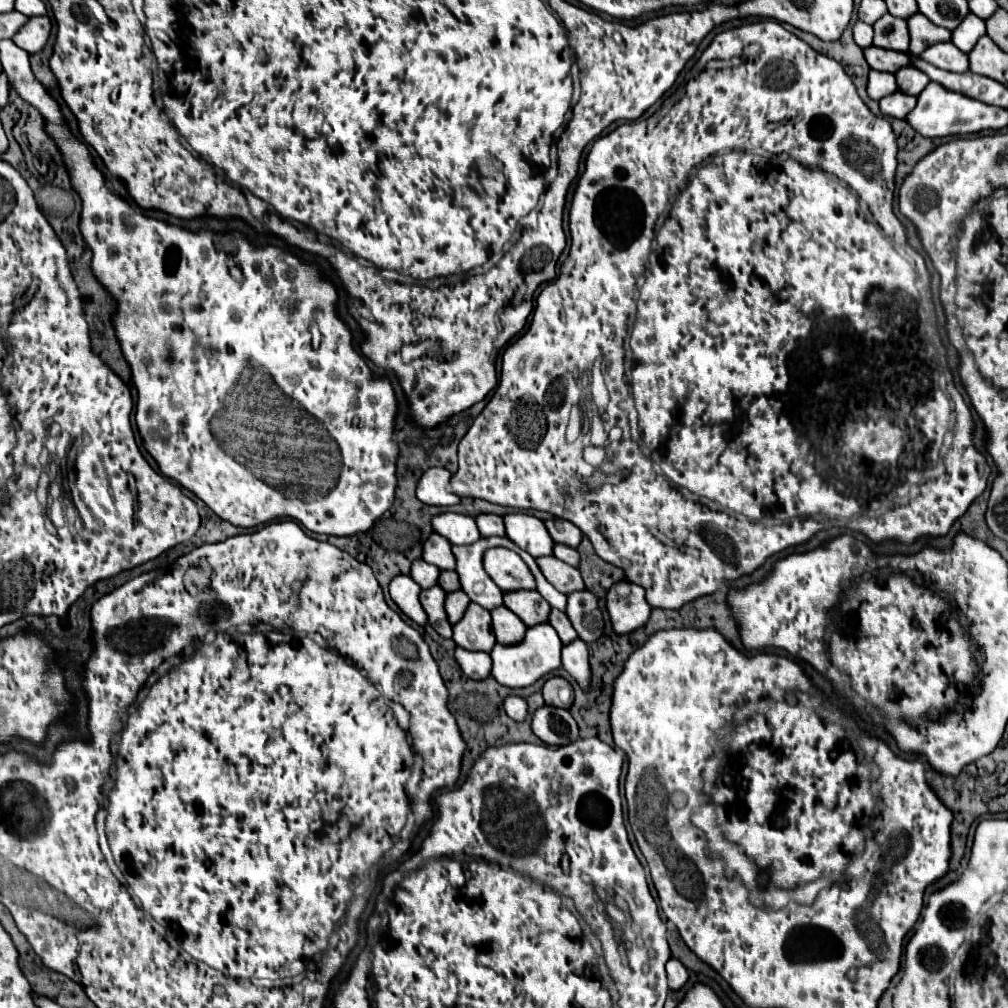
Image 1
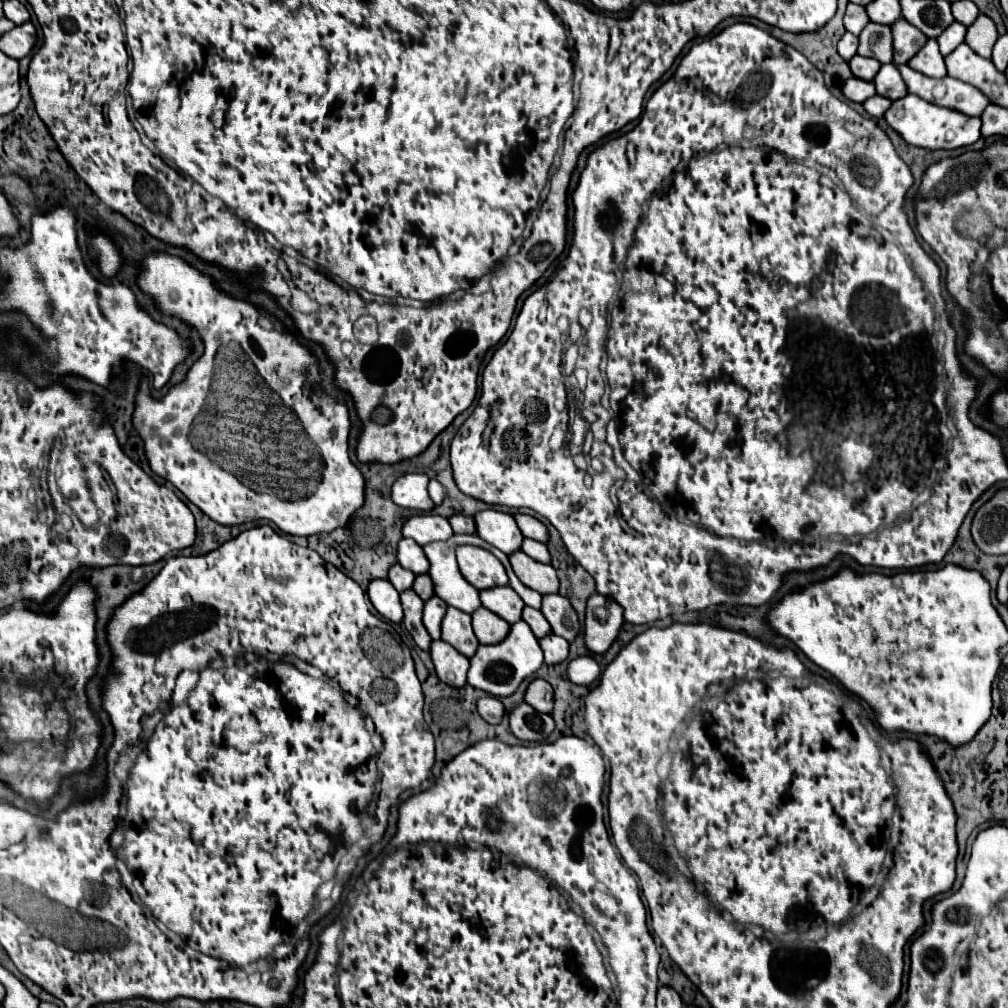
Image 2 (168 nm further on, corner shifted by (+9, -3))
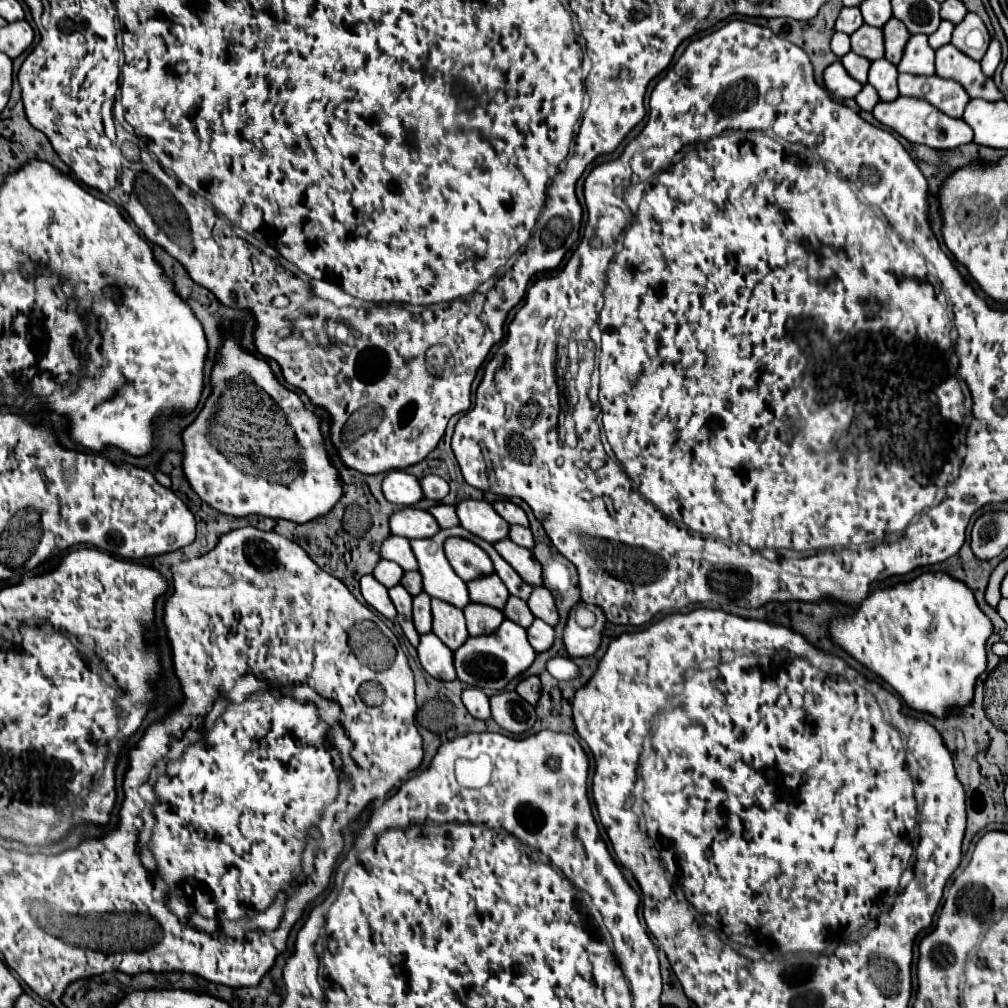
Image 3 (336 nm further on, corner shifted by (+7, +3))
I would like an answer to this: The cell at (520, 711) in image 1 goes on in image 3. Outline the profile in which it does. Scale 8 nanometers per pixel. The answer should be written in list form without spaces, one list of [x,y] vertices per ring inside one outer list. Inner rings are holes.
[[[469,687],[463,691],[463,703],[469,709],[469,713],[477,719],[489,719],[491,717],[491,705],[489,705],[489,697],[477,689],[477,687]]]

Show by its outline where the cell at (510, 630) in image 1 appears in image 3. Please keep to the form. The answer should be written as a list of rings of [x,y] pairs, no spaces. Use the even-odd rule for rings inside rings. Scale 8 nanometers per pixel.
[[[469,603],[463,609],[463,613],[467,619],[467,631],[473,637],[493,633],[505,619],[505,615],[499,609],[493,609],[489,605],[481,605],[481,603]]]

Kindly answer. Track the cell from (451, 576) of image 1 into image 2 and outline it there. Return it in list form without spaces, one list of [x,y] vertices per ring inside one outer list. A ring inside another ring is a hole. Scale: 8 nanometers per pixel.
[[[417,575],[415,583],[413,583],[413,591],[415,591],[423,601],[427,601],[429,597],[433,597],[431,577],[429,577],[429,575]]]

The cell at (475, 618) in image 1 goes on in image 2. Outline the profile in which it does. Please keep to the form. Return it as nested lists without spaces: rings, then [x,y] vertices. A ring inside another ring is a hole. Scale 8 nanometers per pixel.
[[[447,607],[441,625],[441,639],[453,645],[465,657],[471,657],[475,653],[475,647],[479,645],[471,627],[471,615],[457,611],[455,607]]]

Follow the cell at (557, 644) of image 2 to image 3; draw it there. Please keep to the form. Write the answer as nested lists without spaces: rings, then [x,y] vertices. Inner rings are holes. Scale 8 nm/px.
[[[535,619],[533,625],[527,629],[529,633],[529,643],[533,645],[533,649],[537,649],[537,653],[549,651],[553,647],[555,641],[555,629],[551,625],[547,625],[541,619]]]

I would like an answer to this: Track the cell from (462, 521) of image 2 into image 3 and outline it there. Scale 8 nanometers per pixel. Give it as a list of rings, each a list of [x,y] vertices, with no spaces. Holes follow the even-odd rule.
[[[439,503],[439,505],[431,507],[429,513],[433,513],[433,517],[437,517],[441,529],[447,529],[447,527],[455,527],[455,525],[459,525],[459,517],[457,517],[457,511],[455,511],[453,505]]]

